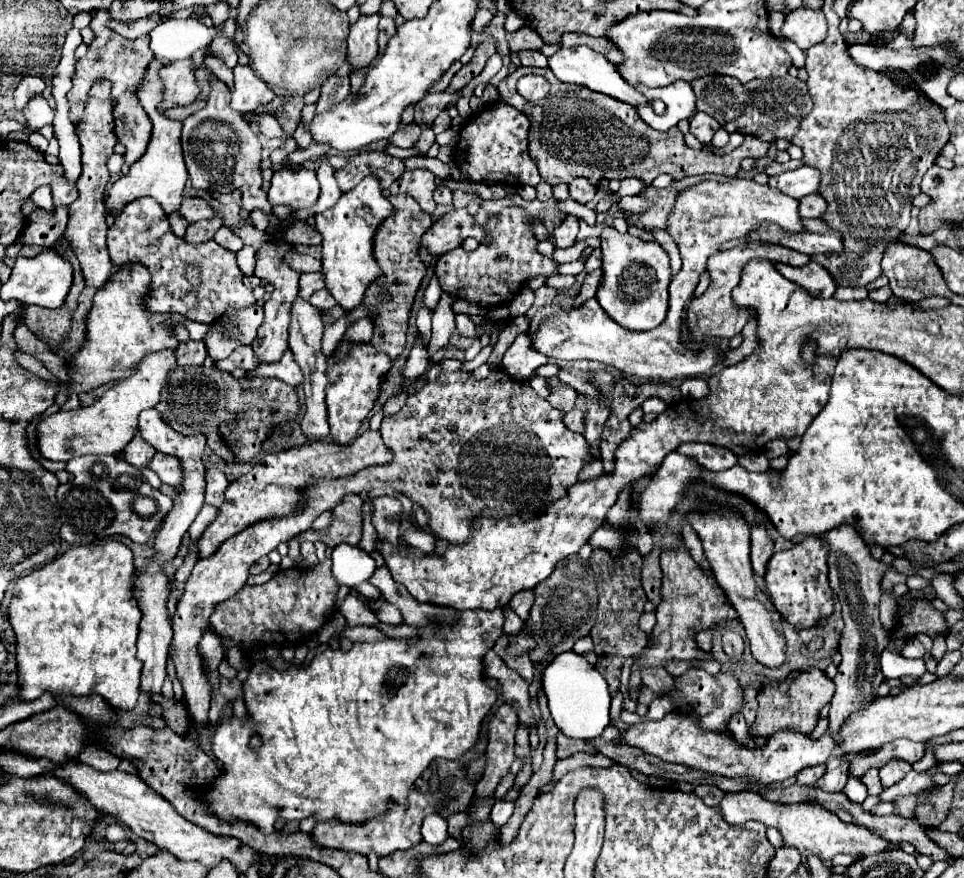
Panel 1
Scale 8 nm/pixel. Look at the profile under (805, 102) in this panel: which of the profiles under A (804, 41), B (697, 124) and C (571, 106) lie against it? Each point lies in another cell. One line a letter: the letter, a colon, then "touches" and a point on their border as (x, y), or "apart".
A: apart
B: touches (712, 116)
C: touches (758, 138)

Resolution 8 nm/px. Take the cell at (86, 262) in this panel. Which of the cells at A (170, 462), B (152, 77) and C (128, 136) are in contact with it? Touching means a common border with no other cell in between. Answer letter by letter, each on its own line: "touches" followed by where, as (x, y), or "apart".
A: apart
B: touches (105, 204)
C: touches (114, 124)

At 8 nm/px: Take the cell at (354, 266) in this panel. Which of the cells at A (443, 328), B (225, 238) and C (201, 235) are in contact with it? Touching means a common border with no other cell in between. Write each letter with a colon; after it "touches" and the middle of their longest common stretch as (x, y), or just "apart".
A: apart
B: apart
C: apart

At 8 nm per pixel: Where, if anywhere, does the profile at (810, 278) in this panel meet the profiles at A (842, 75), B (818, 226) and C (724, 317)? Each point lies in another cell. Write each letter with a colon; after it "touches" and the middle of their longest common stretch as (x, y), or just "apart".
A: touches (827, 271)
B: apart
C: touches (790, 263)

